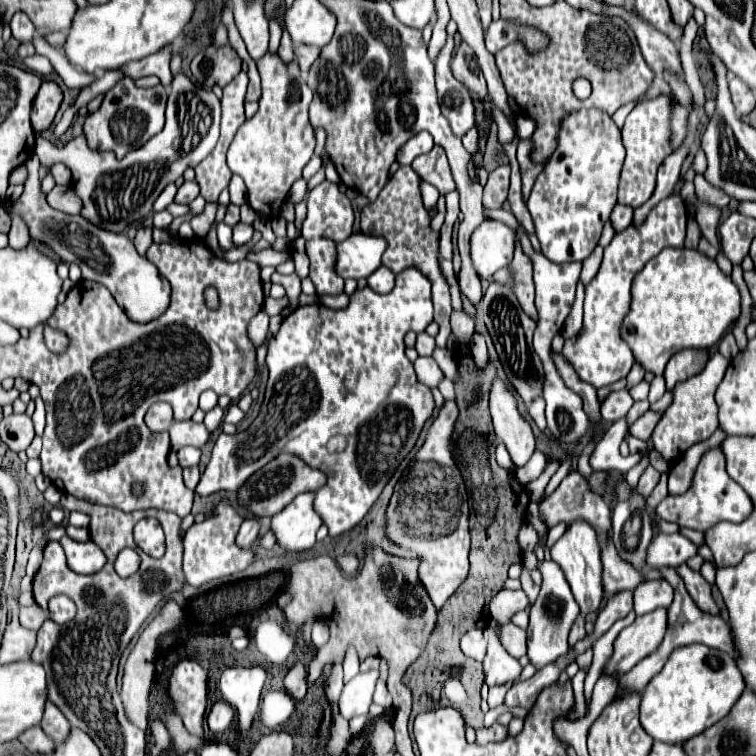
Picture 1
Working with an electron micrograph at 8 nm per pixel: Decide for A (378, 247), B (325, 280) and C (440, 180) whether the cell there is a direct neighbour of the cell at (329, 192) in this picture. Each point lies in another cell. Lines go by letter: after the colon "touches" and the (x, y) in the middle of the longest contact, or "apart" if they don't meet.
A: touches (345, 239)
B: touches (323, 237)
C: apart

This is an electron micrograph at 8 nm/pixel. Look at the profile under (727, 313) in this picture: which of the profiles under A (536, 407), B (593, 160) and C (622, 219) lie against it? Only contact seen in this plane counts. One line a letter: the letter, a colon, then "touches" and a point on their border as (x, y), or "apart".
A: apart
B: apart
C: apart

